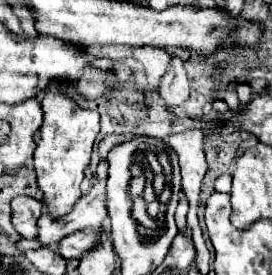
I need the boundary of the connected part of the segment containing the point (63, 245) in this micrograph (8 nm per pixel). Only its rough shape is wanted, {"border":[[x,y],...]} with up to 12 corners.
{"border":[[76,231],[58,245],[62,257],[80,259],[98,243],[98,231]]}

